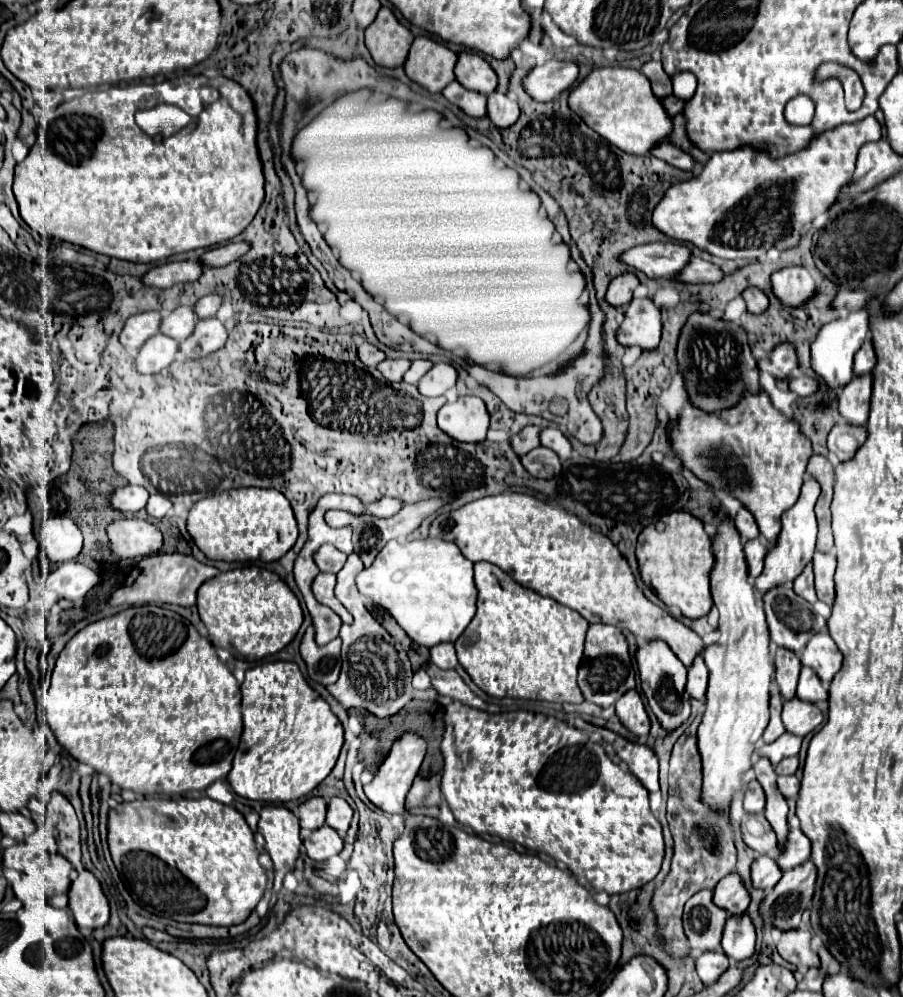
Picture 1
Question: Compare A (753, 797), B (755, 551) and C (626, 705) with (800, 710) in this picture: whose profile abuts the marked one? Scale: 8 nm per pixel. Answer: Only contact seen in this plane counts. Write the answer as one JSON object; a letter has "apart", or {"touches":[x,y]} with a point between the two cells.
{"A":"apart","B":"apart","C":"apart"}

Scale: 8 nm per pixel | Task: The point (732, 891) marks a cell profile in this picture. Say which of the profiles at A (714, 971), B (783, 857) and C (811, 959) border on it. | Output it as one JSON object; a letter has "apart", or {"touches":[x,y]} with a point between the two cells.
{"A":"apart","B":"apart","C":"apart"}

